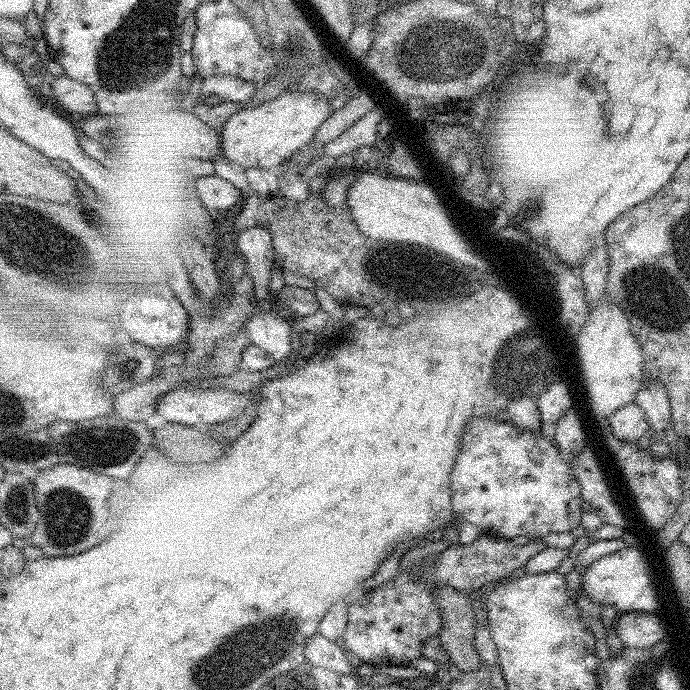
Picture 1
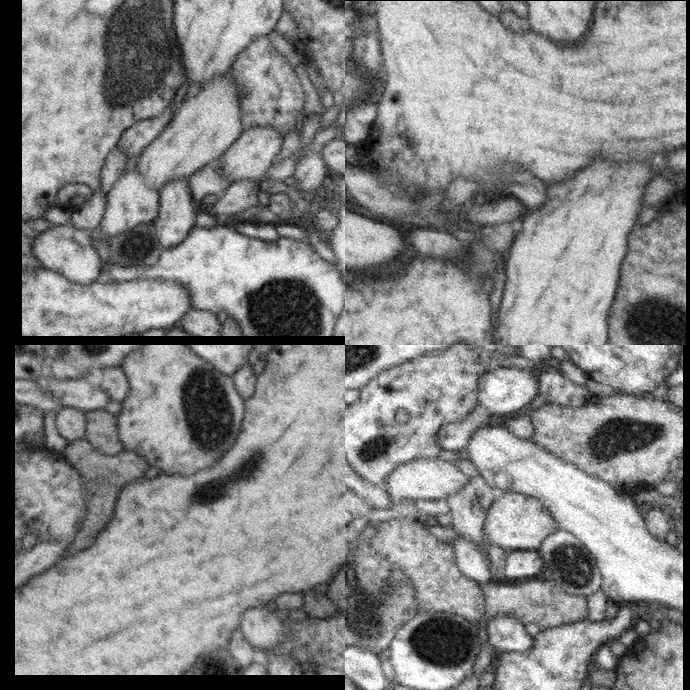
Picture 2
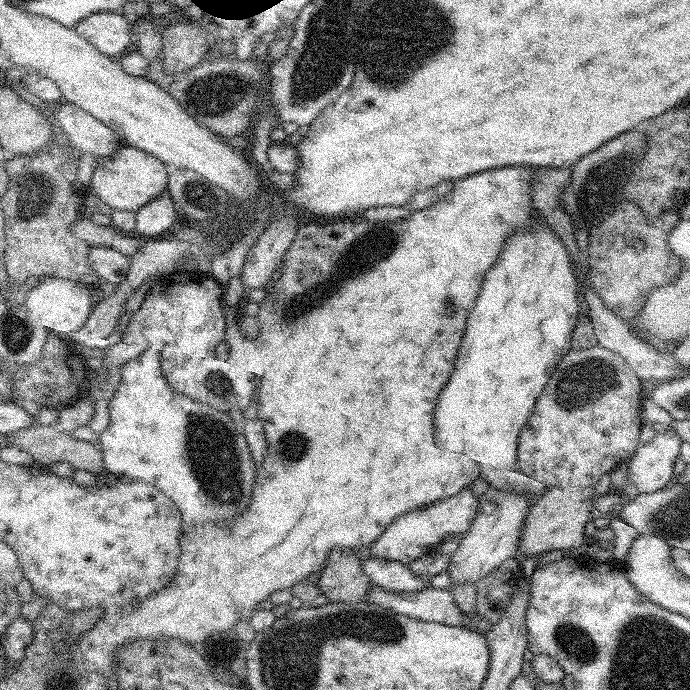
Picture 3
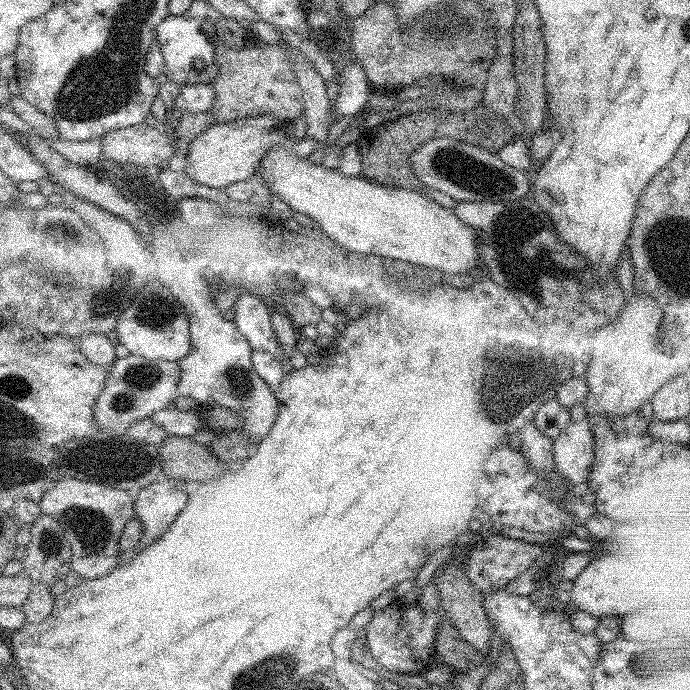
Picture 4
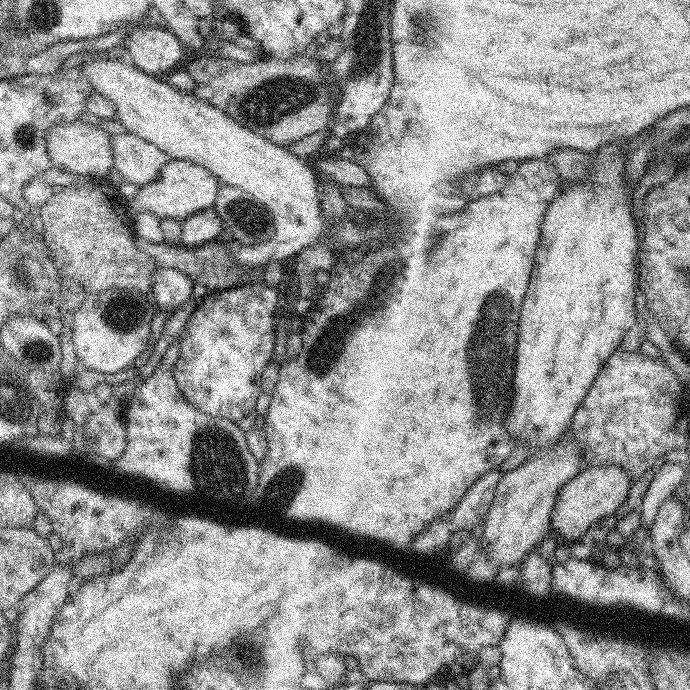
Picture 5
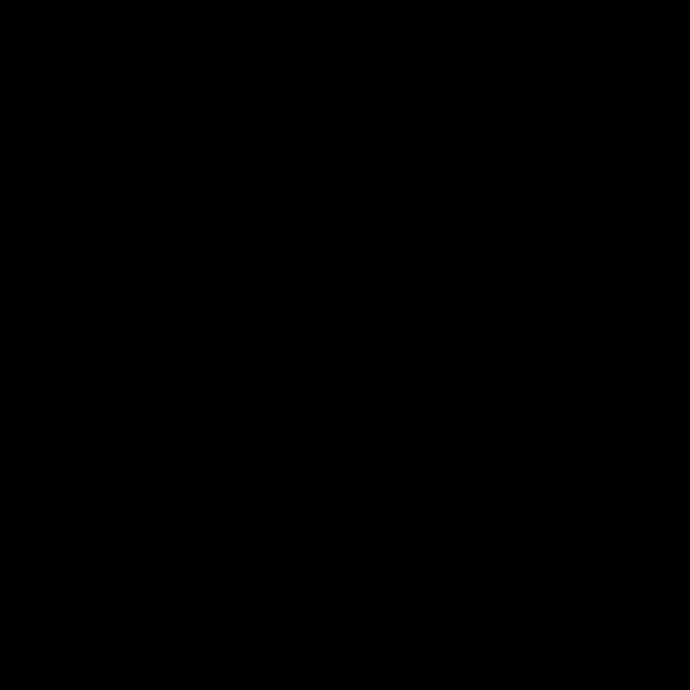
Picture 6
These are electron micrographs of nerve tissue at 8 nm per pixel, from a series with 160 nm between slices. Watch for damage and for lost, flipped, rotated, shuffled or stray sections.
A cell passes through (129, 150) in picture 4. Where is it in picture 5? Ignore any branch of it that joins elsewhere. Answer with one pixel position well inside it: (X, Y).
(80, 149)

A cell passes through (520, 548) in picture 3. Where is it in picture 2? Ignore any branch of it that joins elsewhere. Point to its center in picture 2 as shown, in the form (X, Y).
(249, 159)

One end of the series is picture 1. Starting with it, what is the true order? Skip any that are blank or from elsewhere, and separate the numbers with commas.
1, 4, 2, 5, 3

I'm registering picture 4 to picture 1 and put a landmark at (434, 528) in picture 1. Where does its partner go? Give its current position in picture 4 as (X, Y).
(453, 533)

